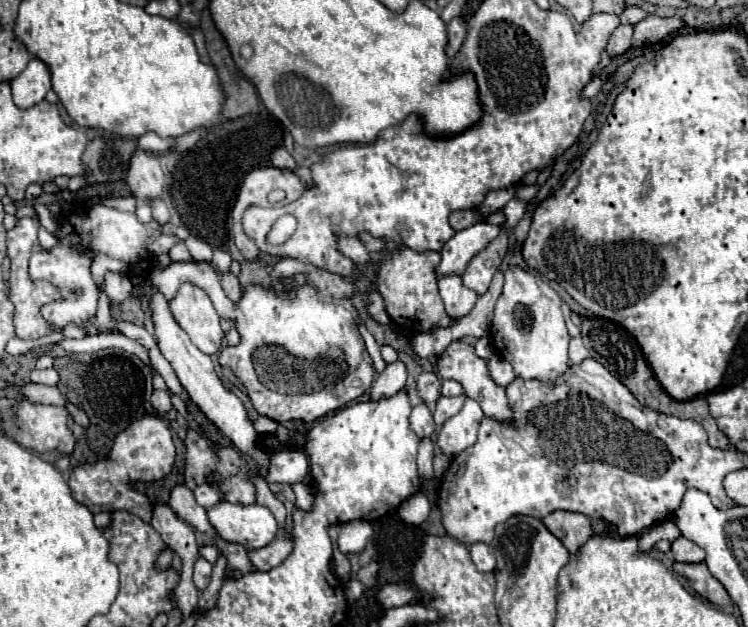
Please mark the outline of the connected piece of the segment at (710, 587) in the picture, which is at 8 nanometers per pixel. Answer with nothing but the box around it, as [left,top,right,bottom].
[673,562,731,606]

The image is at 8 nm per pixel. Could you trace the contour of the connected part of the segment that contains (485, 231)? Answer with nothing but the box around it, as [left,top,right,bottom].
[437,222,501,274]

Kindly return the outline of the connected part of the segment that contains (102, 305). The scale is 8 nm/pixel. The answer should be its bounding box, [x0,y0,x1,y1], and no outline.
[91,288,113,334]

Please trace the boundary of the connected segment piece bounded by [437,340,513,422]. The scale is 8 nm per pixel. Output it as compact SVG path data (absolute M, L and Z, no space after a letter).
M453 340L439 356L437 356L437 372L443 380L457 380L461 386L463 386L463 392L477 400L479 406L483 408L483 412L495 420L501 420L501 422L507 422L511 420L513 412L507 404L507 396L505 396L505 388L495 384L493 378L489 376L489 366L487 366L487 360L479 358L475 354L475 348L463 340Z

